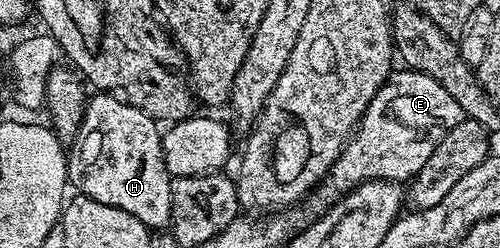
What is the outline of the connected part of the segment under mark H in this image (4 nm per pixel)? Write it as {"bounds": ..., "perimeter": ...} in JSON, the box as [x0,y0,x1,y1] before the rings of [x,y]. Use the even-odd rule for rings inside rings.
{"bounds":[67,94,172,229],"perimeter":[[[95,94],[83,112],[82,135],[74,141],[75,149],[67,156],[67,179],[80,196],[117,206],[133,214],[148,229],[165,229],[172,223],[171,181],[163,161],[163,137],[160,125],[147,113],[115,94]],[[132,140],[135,144],[127,144]],[[147,143],[147,144],[143,144]]]}

